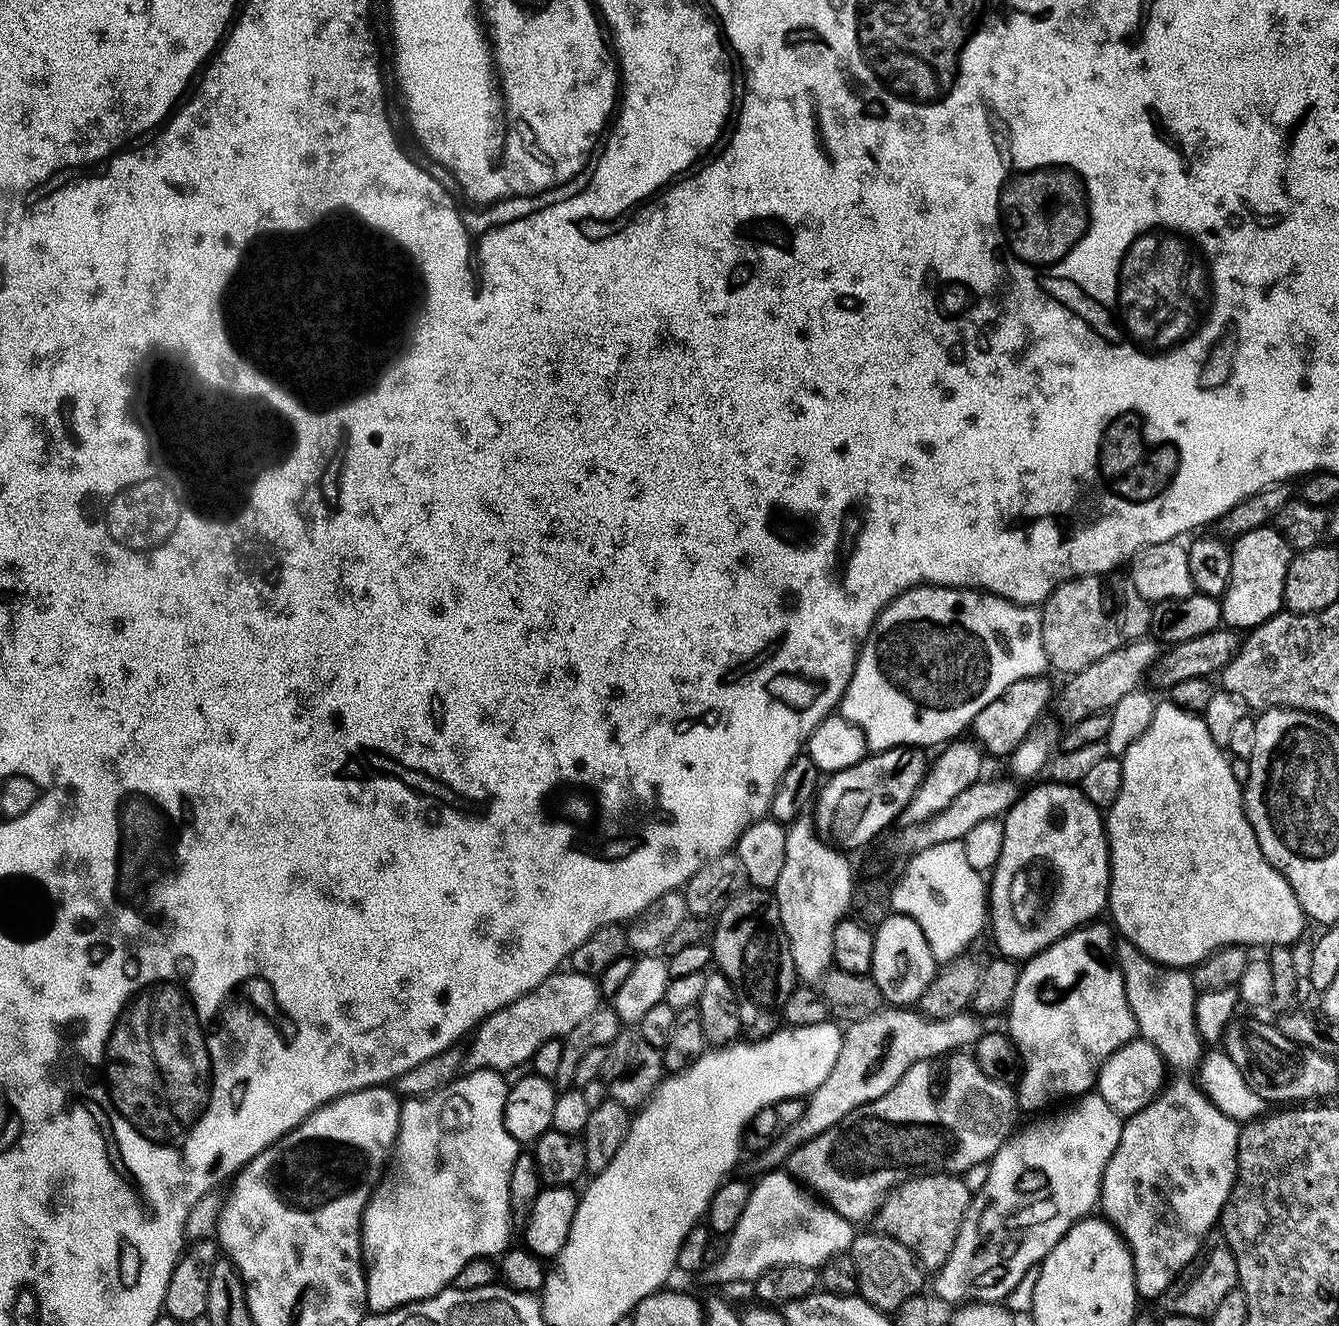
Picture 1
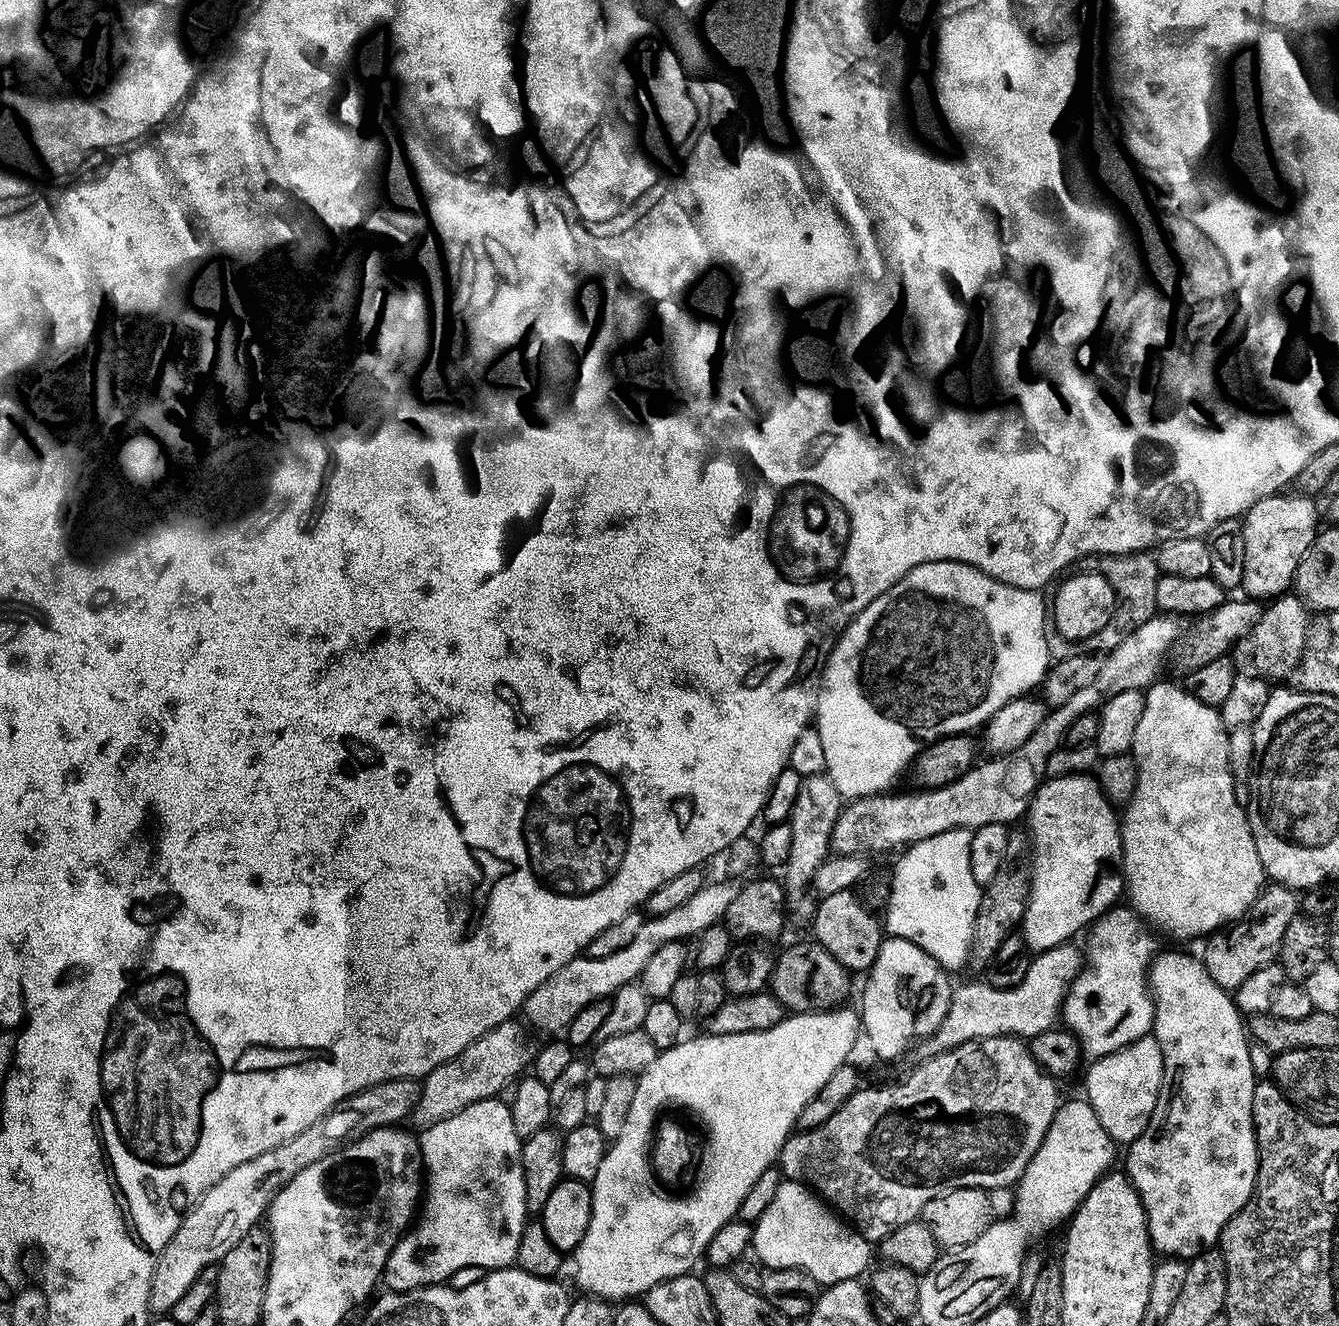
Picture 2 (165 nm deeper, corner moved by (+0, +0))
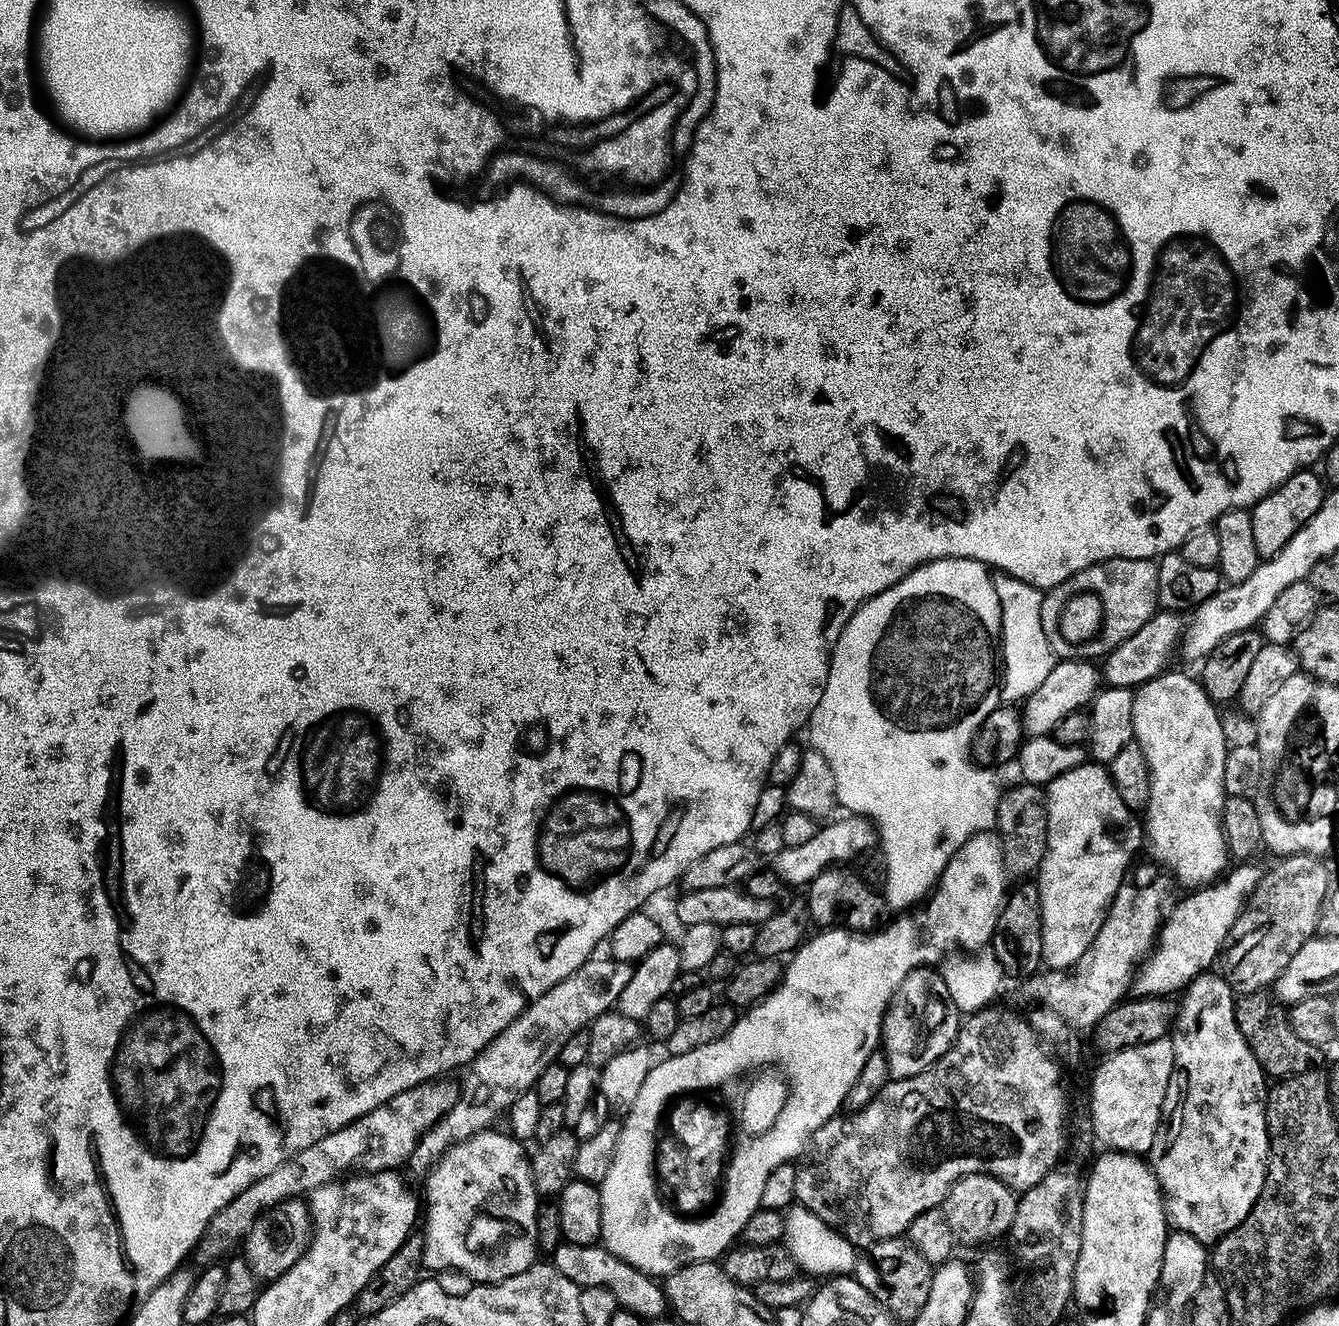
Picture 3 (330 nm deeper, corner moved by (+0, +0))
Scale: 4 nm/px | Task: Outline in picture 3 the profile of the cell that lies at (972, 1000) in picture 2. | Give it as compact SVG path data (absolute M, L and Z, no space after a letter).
M1152 862L1147 863L1137 863L1129 871L1126 882L1121 884L1120 889L1114 894L1112 905L1108 908L1108 914L1104 917L1094 942L1090 942L1086 954L1082 954L1082 958L1078 958L1076 964L1071 964L1069 968L1041 970L1023 981L1024 992L1032 999L1032 1002L1056 1010L1072 1028L1077 1030L1095 1029L1096 1025L1100 1023L1102 1014L1109 1012L1129 995L1132 978L1136 975L1145 957L1151 953L1156 938L1160 934L1160 925L1163 924L1166 913L1173 907L1173 877L1168 874L1156 876L1157 865Z

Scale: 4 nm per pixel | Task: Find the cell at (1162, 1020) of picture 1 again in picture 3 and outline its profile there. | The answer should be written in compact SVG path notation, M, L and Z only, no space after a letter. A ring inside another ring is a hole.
M1209 970L1202 975L1193 978L1192 983L1183 989L1182 997L1178 1004L1176 1023L1170 1033L1171 1039L1178 1042L1178 1054L1172 1057L1173 1070L1170 1074L1170 1082L1166 1090L1166 1098L1162 1102L1160 1111L1160 1125L1154 1134L1154 1142L1146 1153L1146 1163L1152 1169L1156 1180L1160 1184L1160 1195L1164 1197L1164 1215L1168 1217L1168 1223L1177 1232L1194 1234L1194 1238L1205 1242L1215 1242L1221 1236L1225 1236L1230 1230L1234 1230L1244 1221L1246 1214L1254 1206L1254 1202L1260 1197L1260 1191L1264 1185L1264 1176L1268 1172L1268 1123L1264 1113L1266 1103L1266 1073L1260 1069L1260 1064L1254 1058L1252 1047L1238 1033L1238 1022L1236 1021L1236 1001L1232 987L1226 983L1223 975ZM1188 1024L1228 1024L1232 1036L1184 1036L1188 1032Z

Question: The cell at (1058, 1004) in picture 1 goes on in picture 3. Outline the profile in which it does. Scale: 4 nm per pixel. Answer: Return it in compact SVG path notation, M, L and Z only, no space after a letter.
M1237 863L1235 865L1237 868L1233 867L1223 878L1189 891L1188 897L1181 904L1179 901L1165 915L1164 922L1160 925L1160 934L1150 955L1141 963L1132 978L1131 991L1137 997L1171 997L1187 988L1193 978L1209 971L1215 960L1217 963L1234 922L1244 911L1249 896L1260 883L1261 869L1256 869L1253 864Z

